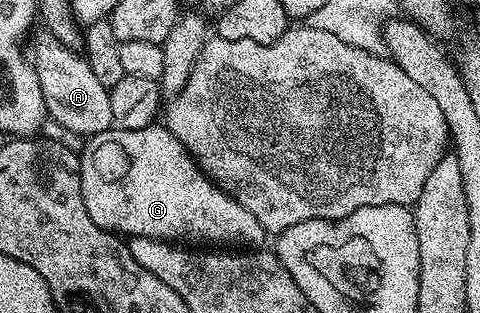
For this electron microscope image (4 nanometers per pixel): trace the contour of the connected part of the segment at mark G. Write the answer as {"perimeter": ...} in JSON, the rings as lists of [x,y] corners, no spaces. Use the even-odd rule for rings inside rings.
{"perimeter":[[[112,126],[107,132],[97,133],[86,141],[87,144],[83,148],[83,152],[78,153],[79,158],[79,181],[81,182],[81,194],[85,202],[85,210],[89,210],[89,218],[97,226],[101,226],[107,232],[118,234],[123,238],[132,236],[148,236],[149,238],[157,238],[168,242],[187,242],[183,240],[204,240],[207,246],[226,246],[231,250],[259,250],[264,247],[263,239],[268,239],[268,232],[263,229],[261,222],[257,222],[257,218],[253,218],[253,214],[249,214],[249,210],[245,210],[245,206],[241,206],[233,197],[227,196],[210,176],[206,176],[203,171],[195,165],[194,160],[187,155],[187,151],[183,149],[183,144],[171,131],[165,126],[152,126],[150,128],[142,128],[141,130],[125,130],[124,128],[116,128]]]}

